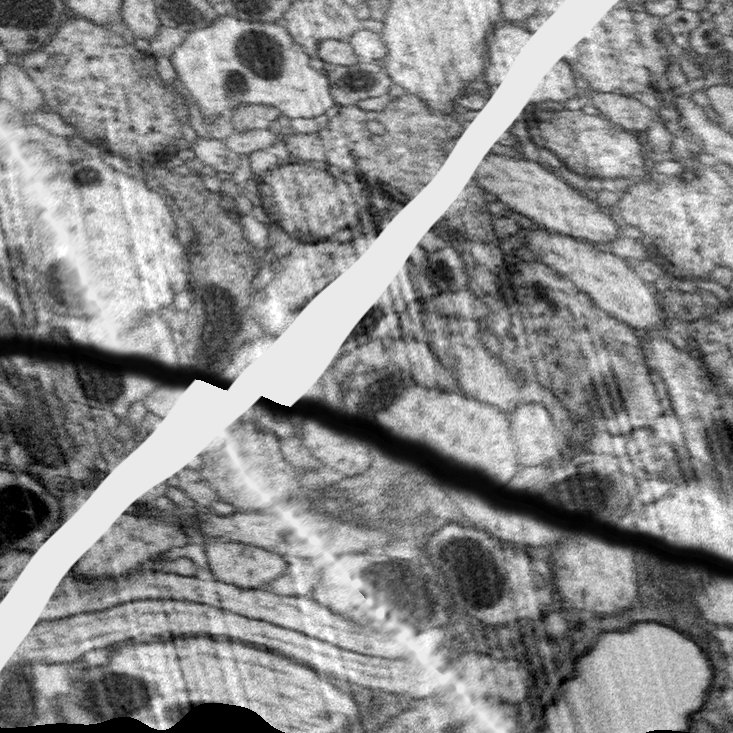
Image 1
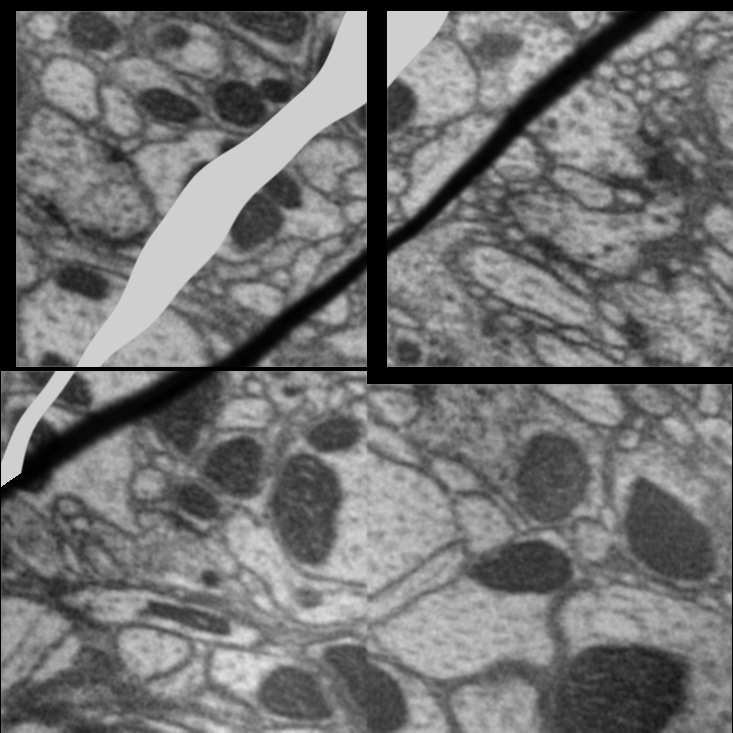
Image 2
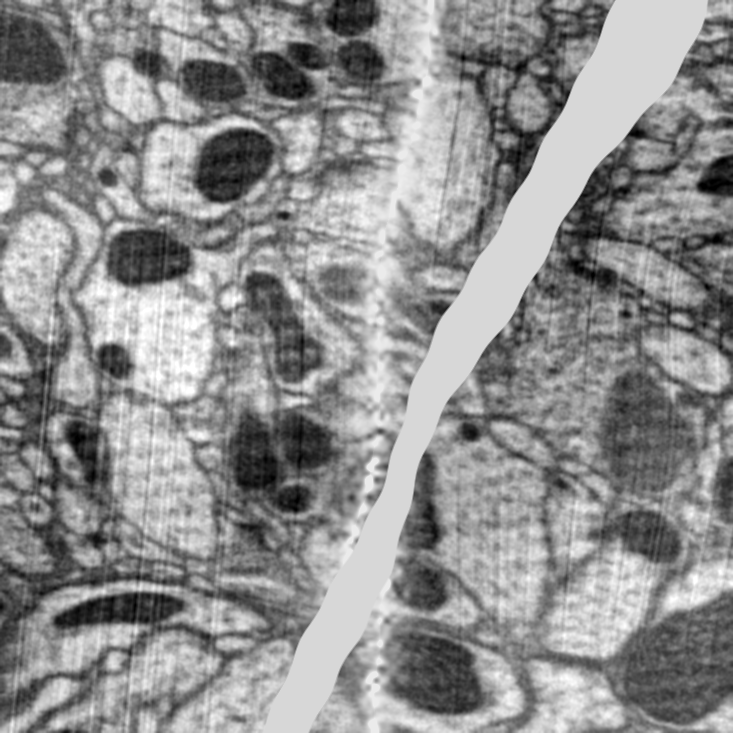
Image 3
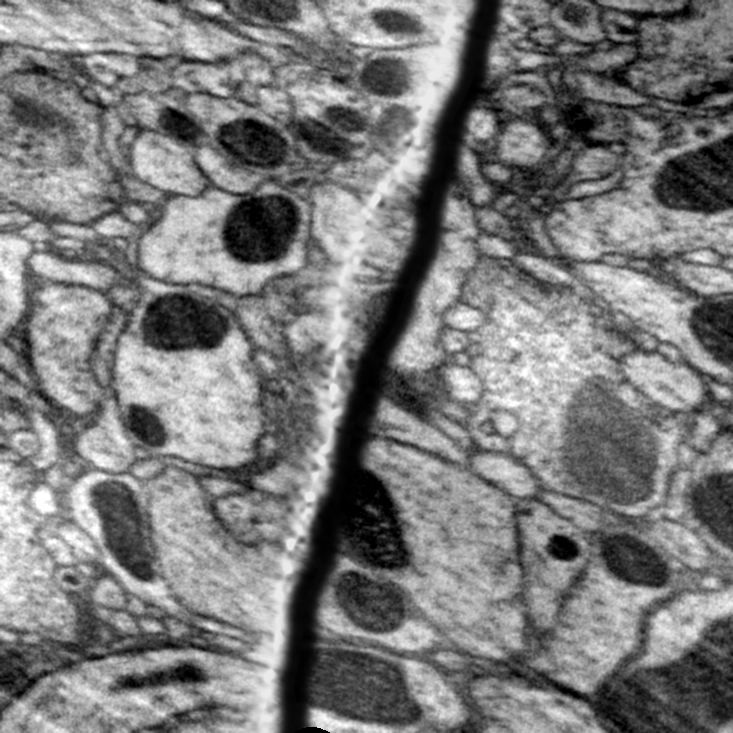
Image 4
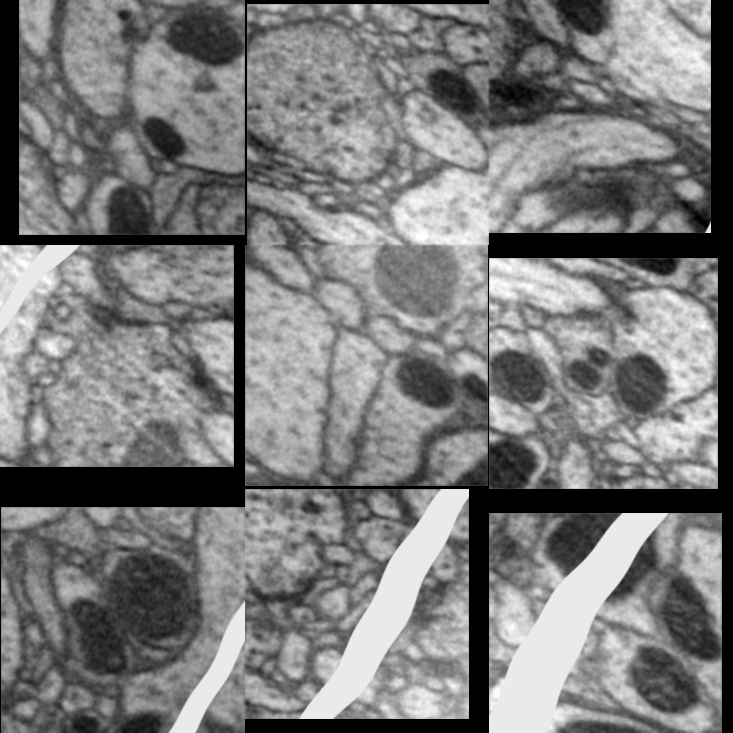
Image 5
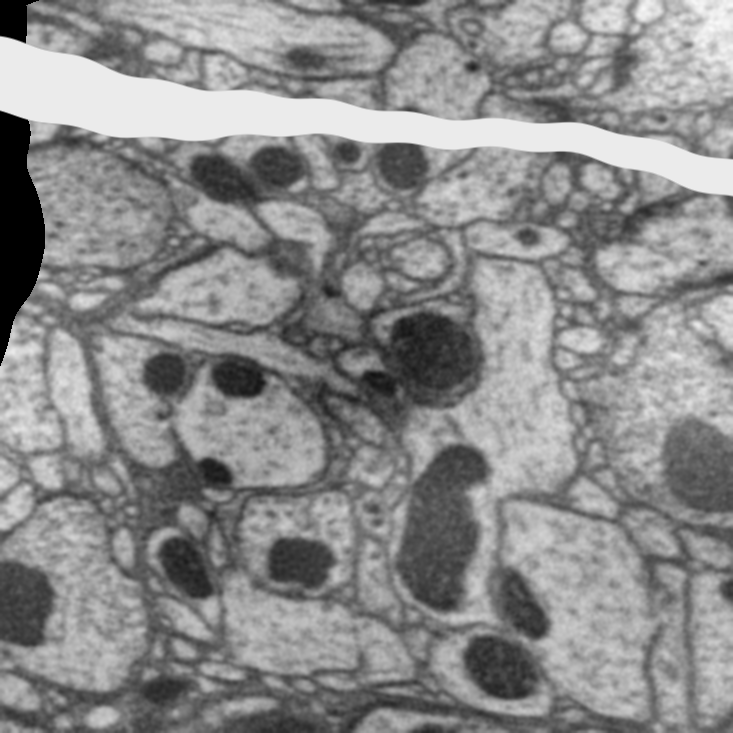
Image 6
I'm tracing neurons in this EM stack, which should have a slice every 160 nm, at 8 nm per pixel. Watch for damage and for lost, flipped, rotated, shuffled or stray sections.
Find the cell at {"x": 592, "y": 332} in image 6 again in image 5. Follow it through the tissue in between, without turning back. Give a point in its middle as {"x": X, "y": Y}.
{"x": 54, "y": 345}

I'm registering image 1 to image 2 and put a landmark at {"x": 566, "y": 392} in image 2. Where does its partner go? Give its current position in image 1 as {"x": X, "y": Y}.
{"x": 626, "y": 311}

